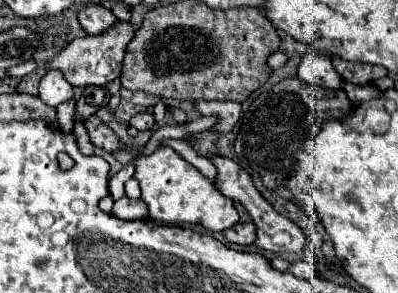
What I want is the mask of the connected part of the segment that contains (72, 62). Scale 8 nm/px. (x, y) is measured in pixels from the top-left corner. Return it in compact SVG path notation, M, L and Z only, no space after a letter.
M117 22L113 24L109 30L97 34L97 36L83 36L83 38L75 38L73 42L69 42L49 64L47 68L57 68L63 72L67 82L77 82L77 86L105 86L111 80L119 78L121 74L121 62L125 56L125 48L127 44L133 40L135 36L135 26L131 22Z

